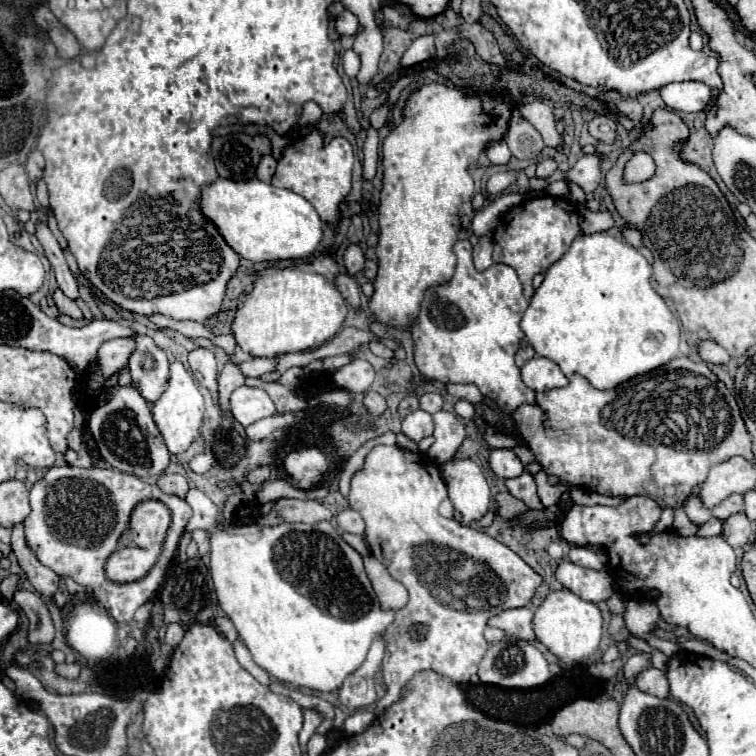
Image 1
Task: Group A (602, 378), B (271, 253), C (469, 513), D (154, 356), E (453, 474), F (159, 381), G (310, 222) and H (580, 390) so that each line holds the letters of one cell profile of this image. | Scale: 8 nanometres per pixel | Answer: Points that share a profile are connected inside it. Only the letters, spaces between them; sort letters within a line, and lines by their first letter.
A
B G
C E
D F
H

